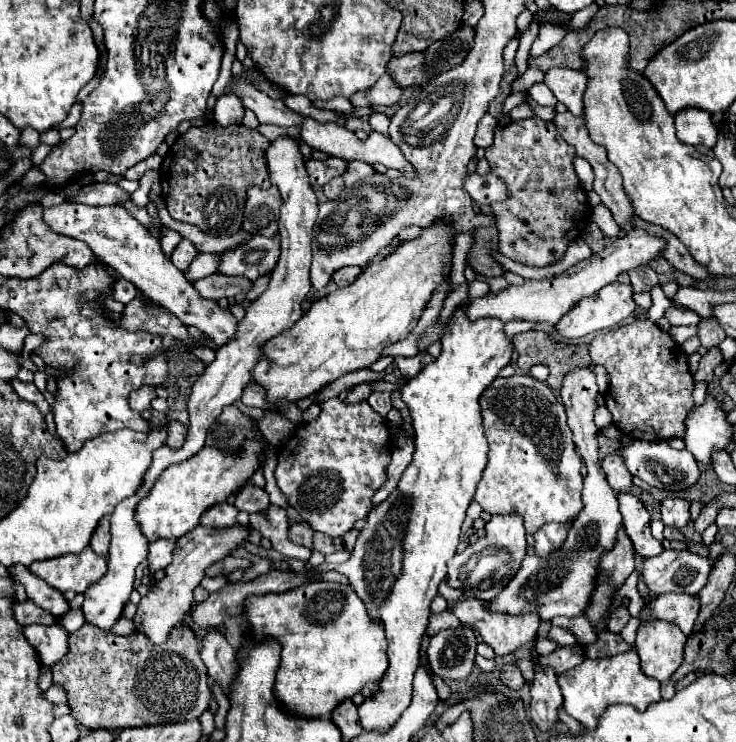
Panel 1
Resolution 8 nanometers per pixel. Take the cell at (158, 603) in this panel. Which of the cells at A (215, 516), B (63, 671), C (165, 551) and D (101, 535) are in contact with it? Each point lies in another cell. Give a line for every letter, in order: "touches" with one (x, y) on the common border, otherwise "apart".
A: touches (216, 528)
B: touches (150, 639)
C: touches (172, 554)
D: apart

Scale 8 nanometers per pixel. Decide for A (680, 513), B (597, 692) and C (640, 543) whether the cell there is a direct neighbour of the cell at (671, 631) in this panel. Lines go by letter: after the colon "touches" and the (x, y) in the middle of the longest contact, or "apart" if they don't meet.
A: apart
B: touches (644, 671)
C: apart

